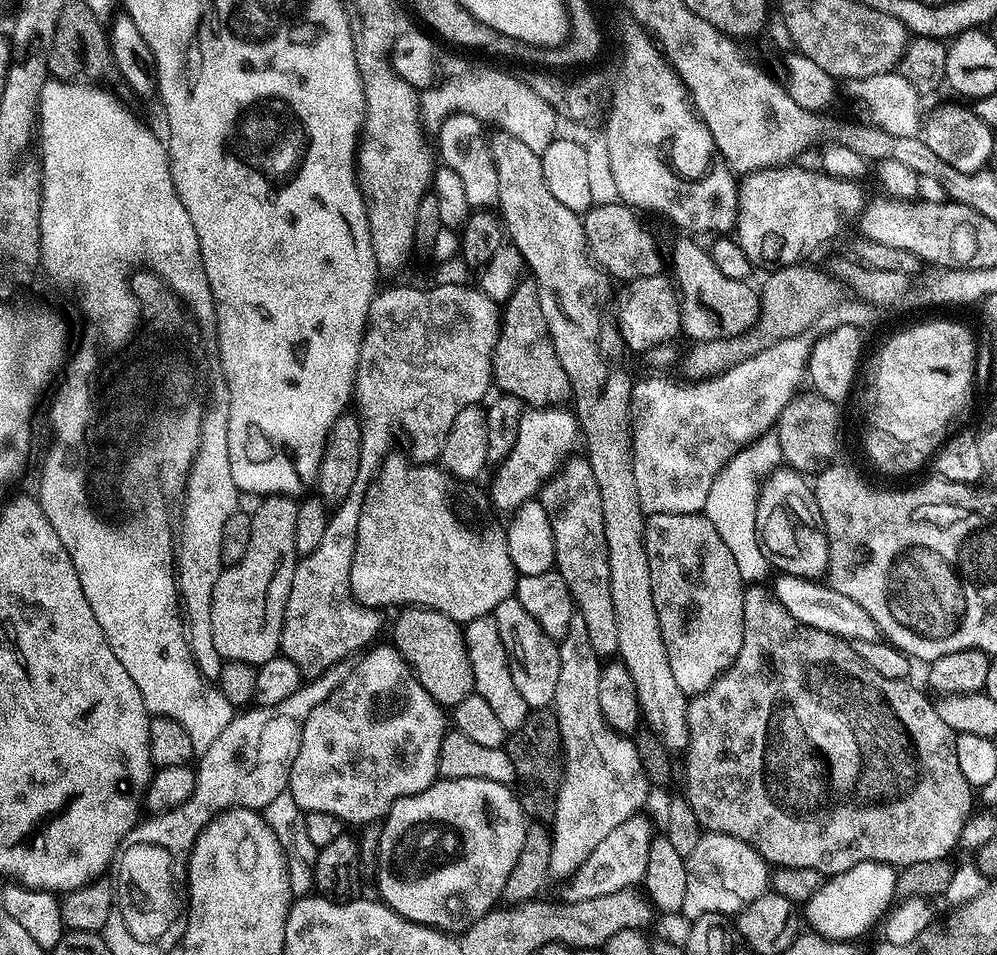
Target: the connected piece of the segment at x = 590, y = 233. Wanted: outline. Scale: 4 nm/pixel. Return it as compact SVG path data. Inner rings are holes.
M597 203L583 213L588 255L592 257L596 267L607 273L613 281L627 282L643 276L661 275L662 269L651 236L636 222L636 214L629 205L615 203Z

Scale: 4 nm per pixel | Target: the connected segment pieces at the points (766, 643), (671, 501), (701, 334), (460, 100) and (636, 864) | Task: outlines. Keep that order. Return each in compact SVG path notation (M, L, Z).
M748 586L744 589L744 637L742 638L742 650L738 650L738 658L705 692L698 693L697 696L691 697L688 701L688 747L686 749L688 765L684 768L684 788L688 791L688 794L686 794L687 804L696 815L701 829L708 832L721 832L727 836L736 836L742 842L750 845L760 857L768 861L769 865L776 868L806 866L810 870L818 870L824 873L825 877L837 876L842 870L850 870L850 866L867 860L877 860L883 864L903 866L914 862L934 862L935 860L945 859L949 855L947 852L952 847L955 849L960 841L960 831L973 809L971 806L972 796L974 800L974 789L972 785L966 782L961 768L958 767L958 758L954 754L956 736L950 730L950 726L946 726L946 722L942 722L935 703L931 699L928 701L908 680L891 680L890 678L882 678L882 674L874 674L874 670L870 670L870 666L866 666L866 662L862 662L862 658L858 658L855 647L849 641L844 640L841 636L830 634L826 630L814 630L810 626L798 622L781 604L777 603L775 597L765 587L764 589L756 587L760 586Z
M807 335L786 338L784 341L775 342L766 350L762 350L758 354L754 354L750 358L746 358L742 362L738 362L732 368L728 368L725 372L719 372L717 376L709 376L707 378L692 378L687 384L684 380L667 380L664 376L648 376L645 380L636 380L632 386L632 395L634 397L634 427L631 429L632 437L632 470L636 479L636 490L638 494L638 502L640 508L648 516L653 516L661 512L662 514L694 514L695 512L703 513L706 506L706 494L710 494L710 486L714 482L714 478L724 468L724 464L730 459L737 449L748 443L749 439L755 437L761 430L768 430L775 425L776 420L782 414L784 407L791 402L792 397L797 395L800 383L805 383L806 369L808 367L808 356L812 353L813 341L807 340Z
M684 238L672 248L671 283L678 293L680 308L680 326L683 335L689 336L689 341L723 340L726 336L724 328L729 333L740 333L751 327L760 312L760 298L757 289L751 288L751 283L734 278L726 278L722 270L718 270L712 262L712 257L695 244L695 239Z
M464 68L461 72L456 72L453 76L448 76L445 80L437 79L428 85L419 93L420 102L420 122L425 129L439 129L440 123L454 112L465 112L474 118L478 118L485 125L491 126L506 134L514 134L514 138L518 138L522 142L526 142L526 146L530 146L530 150L543 154L548 147L551 146L553 140L557 139L556 123L558 117L556 112L551 108L550 104L543 98L538 98L530 87L526 86L526 82L520 80L519 75L503 72L500 68Z
M637 814L626 818L622 826L614 826L598 846L582 862L578 871L567 877L564 888L563 903L586 902L594 898L602 898L602 894L614 894L614 890L622 890L639 885L646 874L646 854L652 841L654 829L644 814Z

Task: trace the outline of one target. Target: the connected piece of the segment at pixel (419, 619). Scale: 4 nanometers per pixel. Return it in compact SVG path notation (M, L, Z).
M408 606L403 609L404 612L392 624L392 640L400 657L408 663L412 673L418 678L422 690L434 698L434 702L451 710L455 708L462 698L473 695L474 692L474 670L470 670L470 658L466 654L466 642L464 641L464 630L446 614L442 614L433 608L418 608Z

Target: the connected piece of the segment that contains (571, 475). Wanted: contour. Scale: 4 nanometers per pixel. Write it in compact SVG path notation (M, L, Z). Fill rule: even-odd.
M569 459L544 483L538 499L550 518L550 530L554 530L555 571L566 582L575 611L586 626L586 638L592 651L600 658L615 657L618 614L614 614L614 598L610 598L610 562L602 522L602 498L598 498L598 482L594 482L594 470L590 470L587 459Z

